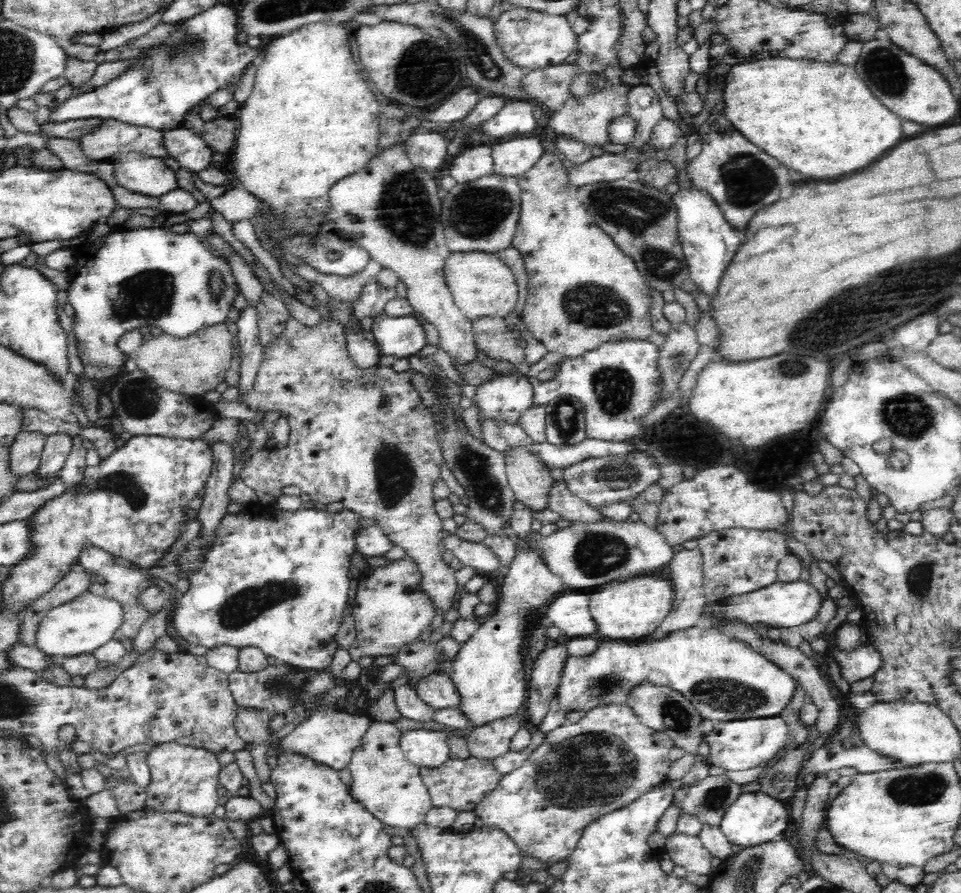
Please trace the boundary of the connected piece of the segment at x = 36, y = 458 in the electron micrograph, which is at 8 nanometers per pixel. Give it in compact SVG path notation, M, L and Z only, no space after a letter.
M19 432L8 448L7 469L11 478L18 480L33 474L41 461L43 440L40 433Z

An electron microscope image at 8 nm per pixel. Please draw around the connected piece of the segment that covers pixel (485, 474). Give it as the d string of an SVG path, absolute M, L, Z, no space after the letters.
M437 361L436 364L438 364L438 370L434 374L424 376L424 386L428 392L436 394L434 406L428 406L427 411L429 418L432 419L435 437L441 448L444 468L452 472L452 476L456 478L456 482L460 484L460 488L468 497L465 514L467 520L479 524L488 537L506 536L508 526L514 518L514 512L516 512L514 506L518 500L507 479L503 454L492 448L492 445L488 445L486 441L482 442L470 430L470 426L466 426L466 418L464 418L460 403L454 406L446 394L450 380L444 374L442 364Z

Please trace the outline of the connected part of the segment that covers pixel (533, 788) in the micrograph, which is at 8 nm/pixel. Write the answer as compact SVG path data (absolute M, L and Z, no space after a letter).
M608 701L608 704L601 705L596 706L596 708L590 708L577 722L564 723L562 726L558 726L558 728L554 728L554 730L548 732L544 740L542 740L542 744L539 744L536 750L526 758L522 766L514 770L514 772L503 775L496 788L492 792L489 792L475 806L478 818L482 817L483 822L494 823L501 829L504 829L516 841L524 856L535 857L545 865L566 861L572 849L576 847L577 840L579 839L578 836L581 834L584 825L596 820L604 813L615 811L617 808L622 808L624 805L630 804L633 800L636 800L639 796L654 788L656 784L668 780L667 774L671 763L668 759L668 752L674 745L674 739L666 731L655 730L640 722L635 711L626 702Z

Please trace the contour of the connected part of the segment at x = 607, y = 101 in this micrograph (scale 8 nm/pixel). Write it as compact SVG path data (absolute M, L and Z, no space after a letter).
M606 83L586 96L571 94L560 104L558 110L549 113L549 126L562 136L574 138L576 141L601 146L608 141L608 126L614 118L628 112L629 86L618 83Z

